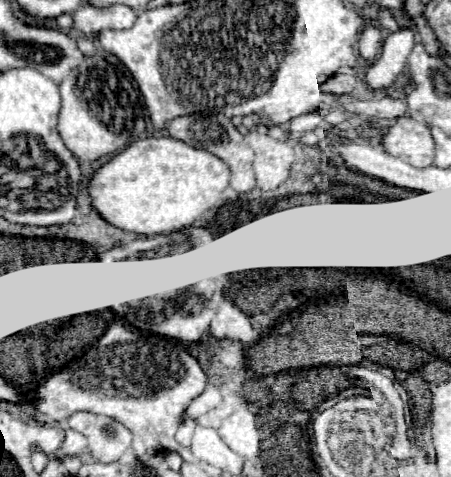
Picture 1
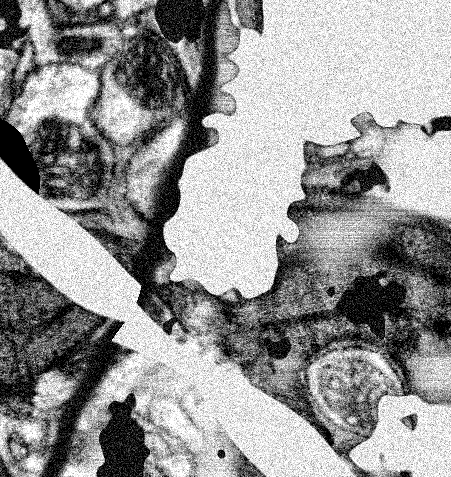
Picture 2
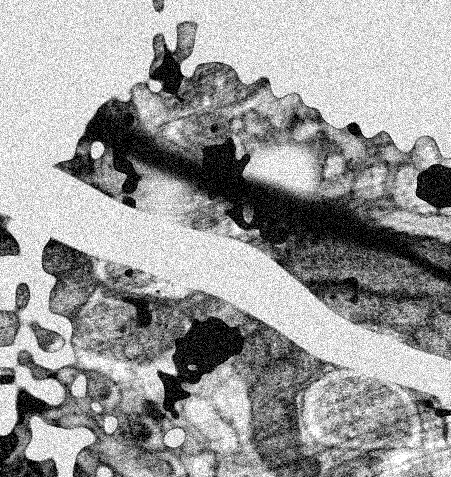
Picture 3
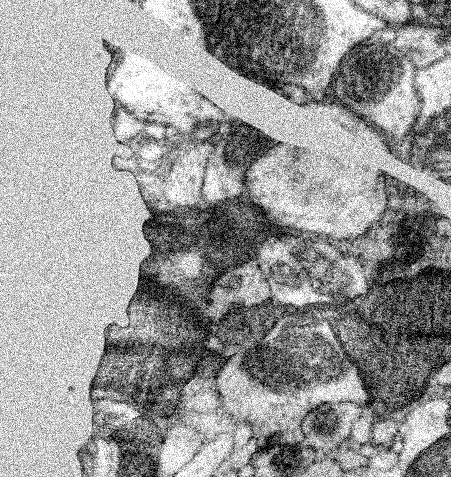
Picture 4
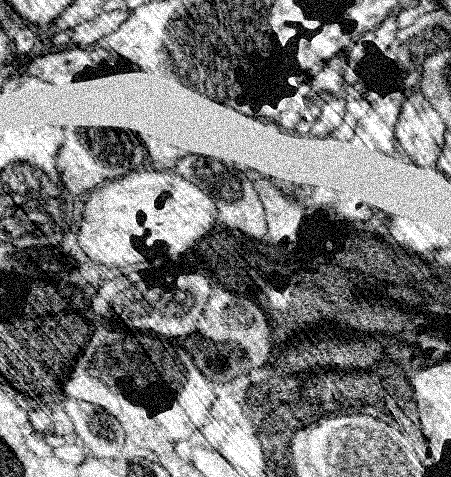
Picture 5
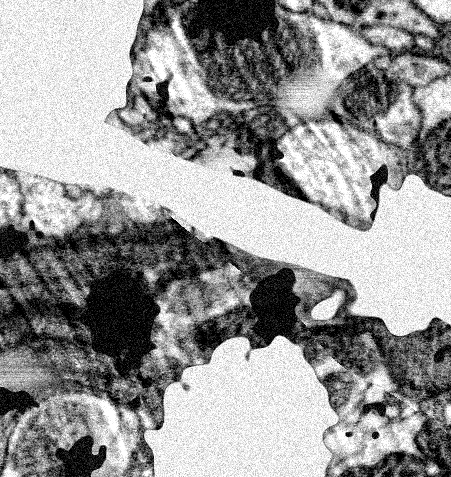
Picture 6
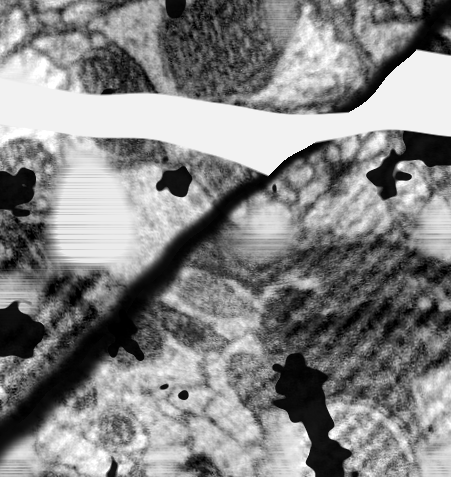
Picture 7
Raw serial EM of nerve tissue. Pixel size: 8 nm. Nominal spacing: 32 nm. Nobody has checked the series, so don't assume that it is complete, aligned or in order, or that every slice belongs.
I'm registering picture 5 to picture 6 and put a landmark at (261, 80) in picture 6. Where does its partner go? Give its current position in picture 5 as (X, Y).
(219, 71)

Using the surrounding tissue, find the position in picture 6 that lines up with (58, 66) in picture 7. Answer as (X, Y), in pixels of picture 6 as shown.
(422, 86)

